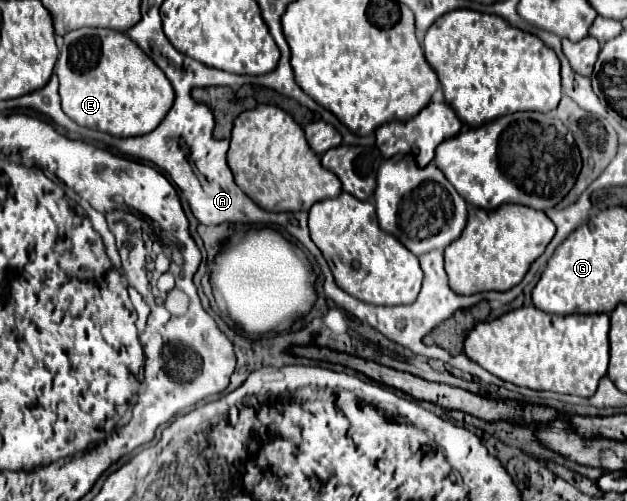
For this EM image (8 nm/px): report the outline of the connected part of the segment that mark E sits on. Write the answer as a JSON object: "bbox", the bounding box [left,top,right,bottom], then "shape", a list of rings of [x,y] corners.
{"bbox":[55,28,175,138],"shape":[[[79,28],[63,38],[55,66],[63,112],[79,126],[117,138],[153,132],[173,106],[175,92],[163,70],[127,34],[105,28]]]}

